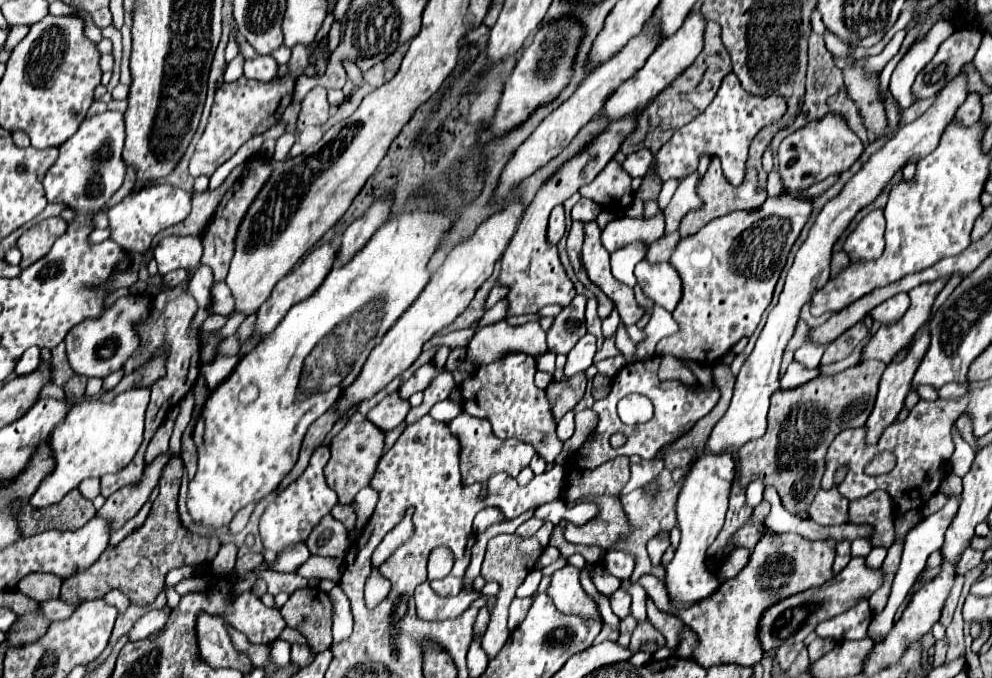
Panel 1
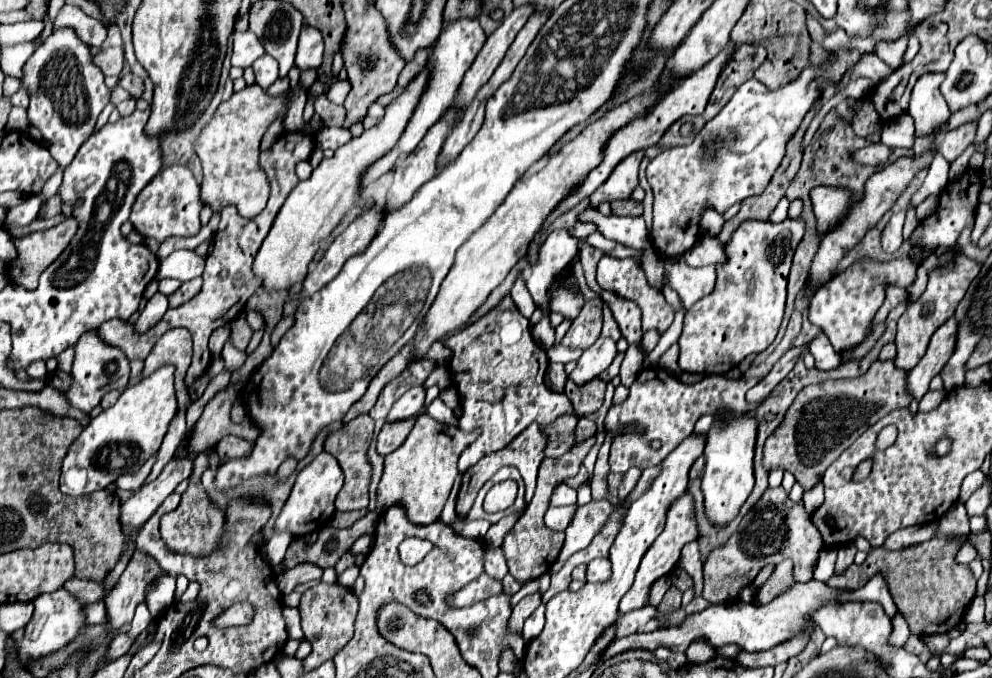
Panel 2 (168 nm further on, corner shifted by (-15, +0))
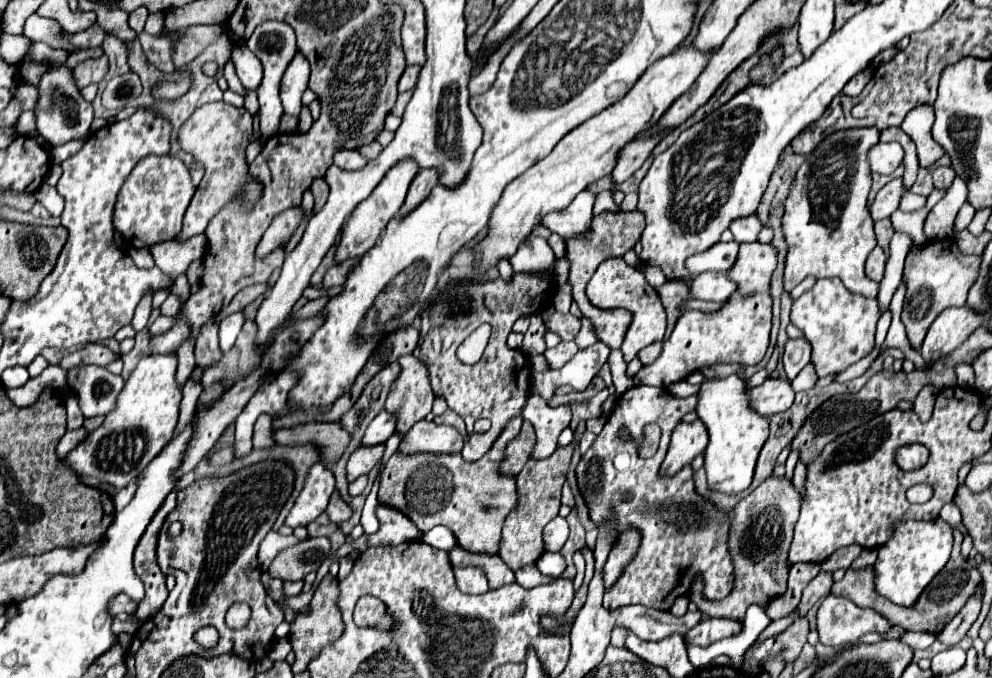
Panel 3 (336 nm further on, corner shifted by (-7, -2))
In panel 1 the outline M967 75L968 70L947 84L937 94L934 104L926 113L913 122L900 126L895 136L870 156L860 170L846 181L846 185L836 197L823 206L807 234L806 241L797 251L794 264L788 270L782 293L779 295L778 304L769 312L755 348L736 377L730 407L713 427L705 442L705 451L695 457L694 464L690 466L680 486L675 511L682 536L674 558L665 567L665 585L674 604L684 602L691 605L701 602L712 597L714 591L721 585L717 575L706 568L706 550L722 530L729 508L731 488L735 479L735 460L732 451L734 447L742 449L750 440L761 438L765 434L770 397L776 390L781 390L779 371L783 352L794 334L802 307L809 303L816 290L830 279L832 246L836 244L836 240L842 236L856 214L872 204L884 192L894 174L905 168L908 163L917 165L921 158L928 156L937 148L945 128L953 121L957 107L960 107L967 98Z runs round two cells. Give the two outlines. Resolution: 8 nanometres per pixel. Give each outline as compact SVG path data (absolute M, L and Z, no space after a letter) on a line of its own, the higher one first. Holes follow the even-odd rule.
M968 70L959 74L955 81L947 84L937 94L934 104L926 113L913 122L900 126L895 136L878 152L874 152L860 170L846 181L846 185L836 197L823 206L807 234L806 241L797 251L794 264L788 270L778 304L769 312L755 348L736 377L730 407L713 427L705 442L705 451L720 454L727 449L732 452L734 447L742 449L750 440L761 438L765 434L770 397L776 393L776 390L781 390L779 371L783 352L794 334L802 307L809 303L816 290L830 279L832 246L836 244L836 240L842 236L856 214L872 204L884 192L884 188L890 184L894 174L905 168L908 163L917 165L921 158L928 156L937 148L945 128L953 121L953 114L956 113L957 107L960 107L967 98L967 75Z
M724 450L720 454L702 451L684 477L677 496L675 511L681 530L681 539L674 558L665 567L665 585L675 603L695 604L712 597L721 583L717 575L706 568L706 550L722 530L729 508L731 488L735 479L733 452Z

